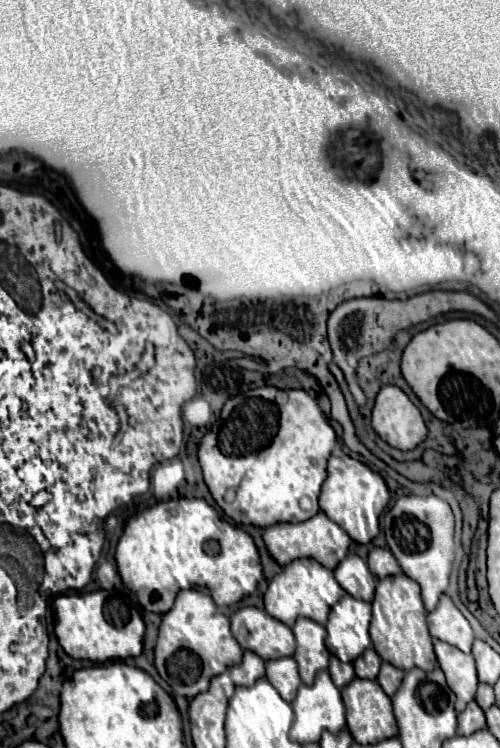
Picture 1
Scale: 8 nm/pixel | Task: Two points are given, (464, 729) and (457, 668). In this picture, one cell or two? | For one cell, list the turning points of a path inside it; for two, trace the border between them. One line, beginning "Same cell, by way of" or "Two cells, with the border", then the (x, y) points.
Two cells, with the border (457, 713), (463, 712), (466, 709), (466, 706), (470, 702), (474, 701)

